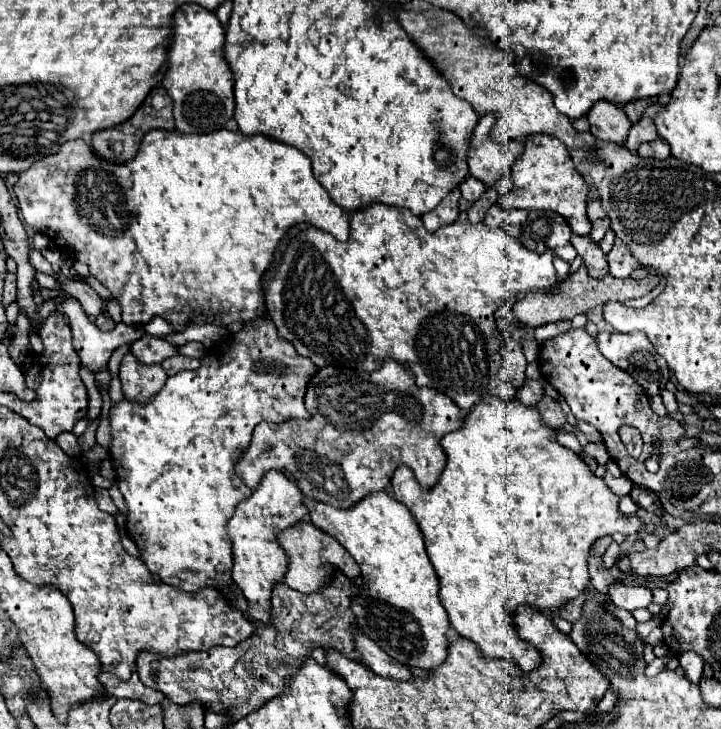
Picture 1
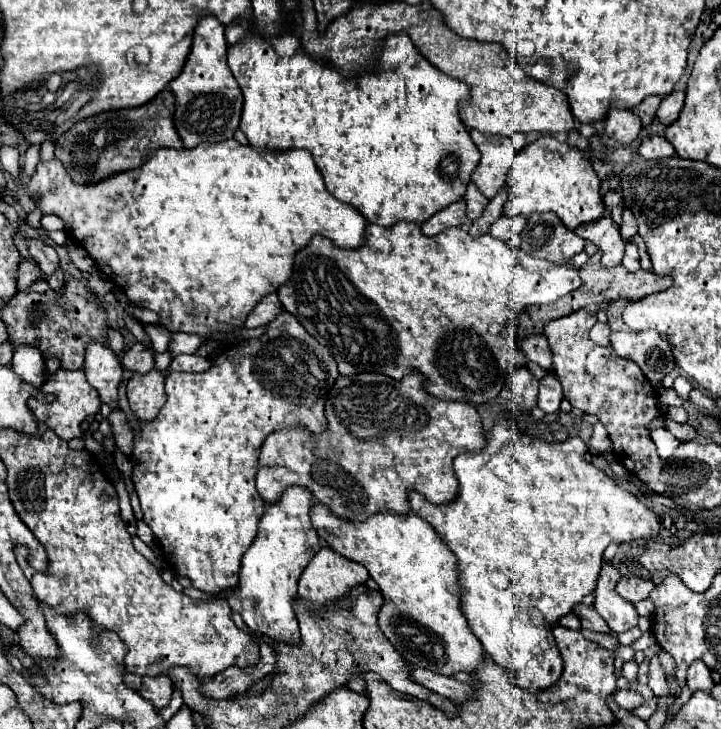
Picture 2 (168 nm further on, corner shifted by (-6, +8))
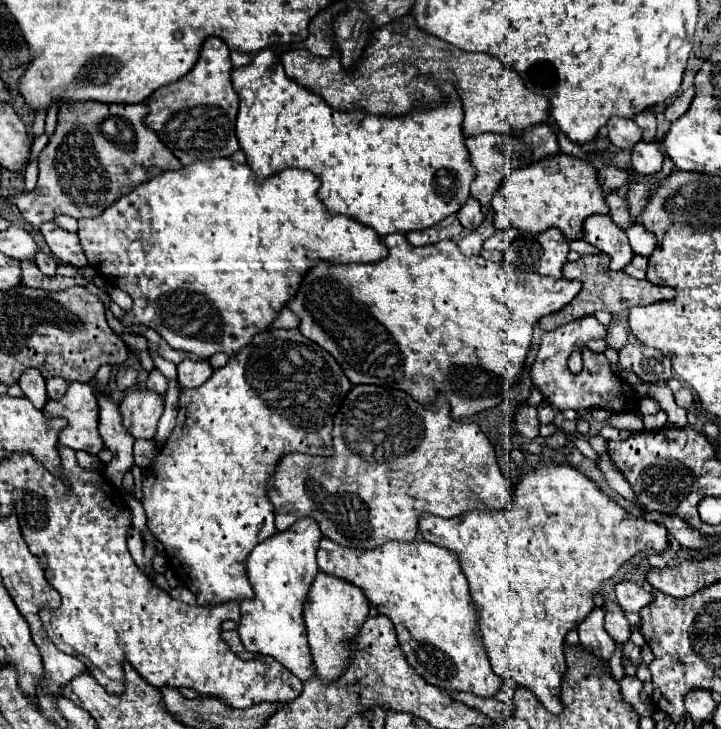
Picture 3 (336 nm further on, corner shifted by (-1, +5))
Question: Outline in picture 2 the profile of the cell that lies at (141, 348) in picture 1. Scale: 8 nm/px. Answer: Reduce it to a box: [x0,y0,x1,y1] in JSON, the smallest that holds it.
[122,342,154,374]

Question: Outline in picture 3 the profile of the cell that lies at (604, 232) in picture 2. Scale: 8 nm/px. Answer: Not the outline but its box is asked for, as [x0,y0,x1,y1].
[585,215,635,271]

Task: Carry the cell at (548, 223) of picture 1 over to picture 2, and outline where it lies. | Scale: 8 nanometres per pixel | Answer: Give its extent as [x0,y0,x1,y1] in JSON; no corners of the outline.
[522,214,582,262]

